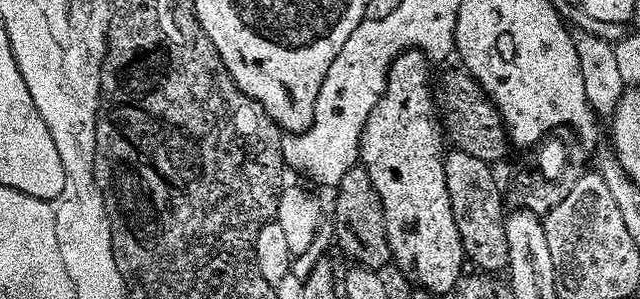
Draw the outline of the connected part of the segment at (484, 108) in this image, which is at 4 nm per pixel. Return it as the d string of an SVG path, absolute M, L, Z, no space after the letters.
M463 68L455 69L446 71L441 76L440 83L435 83L434 86L434 106L438 111L443 133L455 149L470 152L470 156L478 156L478 160L483 162L497 164L510 151L508 129L504 126L498 108L472 79L472 75Z

